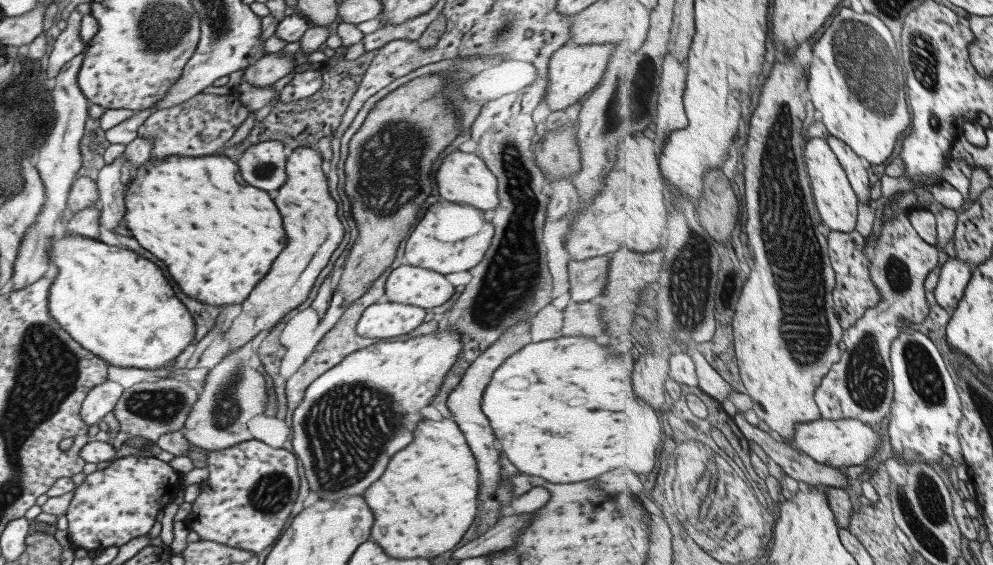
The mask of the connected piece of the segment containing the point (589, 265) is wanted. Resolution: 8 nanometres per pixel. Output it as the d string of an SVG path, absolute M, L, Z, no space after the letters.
M608 255L585 260L568 260L568 293L570 302L593 301L603 291L606 283Z

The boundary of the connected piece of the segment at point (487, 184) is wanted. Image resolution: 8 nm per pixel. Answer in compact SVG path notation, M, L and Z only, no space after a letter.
M454 150L449 156L446 155L443 162L439 164L439 170L435 174L435 182L437 182L439 196L445 198L447 202L469 204L469 206L475 206L482 211L495 208L499 202L495 176L485 168L484 162L481 162L473 154L465 154L465 152Z

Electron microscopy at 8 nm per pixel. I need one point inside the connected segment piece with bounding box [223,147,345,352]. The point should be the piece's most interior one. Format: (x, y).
(312, 229)

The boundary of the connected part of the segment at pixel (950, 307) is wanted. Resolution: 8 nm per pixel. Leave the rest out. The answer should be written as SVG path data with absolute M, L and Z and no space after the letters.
M957 256L949 257L942 265L934 295L945 310L953 312L959 306L964 299L965 289L970 285L972 273L971 264Z

